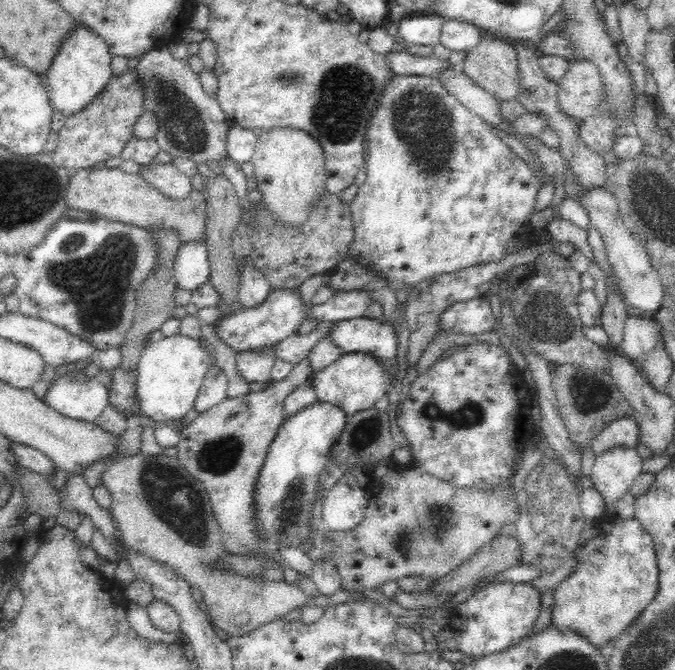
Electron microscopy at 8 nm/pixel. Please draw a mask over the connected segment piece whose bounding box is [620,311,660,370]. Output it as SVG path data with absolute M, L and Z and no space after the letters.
M628 312L620 350L641 370L643 358L659 341L658 325L639 313Z

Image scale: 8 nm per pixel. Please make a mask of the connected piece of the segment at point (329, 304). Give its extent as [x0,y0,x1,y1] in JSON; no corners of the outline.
[309,290,373,321]

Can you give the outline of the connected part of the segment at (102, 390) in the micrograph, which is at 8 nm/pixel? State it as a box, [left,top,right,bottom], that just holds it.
[43,369,108,421]

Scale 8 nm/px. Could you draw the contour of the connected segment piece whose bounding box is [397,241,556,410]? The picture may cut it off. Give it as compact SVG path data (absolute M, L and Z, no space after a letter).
M554 241L546 243L537 243L536 246L530 246L528 248L508 253L496 262L487 262L484 264L475 264L470 268L460 268L456 272L448 272L448 274L434 274L430 278L416 284L411 288L407 302L405 304L405 320L407 327L409 328L408 346L405 350L405 360L407 360L407 369L403 376L402 385L397 387L397 391L400 392L399 404L397 409L402 408L403 402L406 400L411 384L414 379L419 375L420 371L416 369L416 362L422 352L424 352L428 343L434 338L434 335L440 330L440 314L444 312L454 302L466 302L472 300L474 297L479 296L478 286L484 284L484 282L491 282L493 278L499 277L505 274L510 268L514 268L516 265L529 263L536 260L536 257L542 253L548 253L555 251Z

